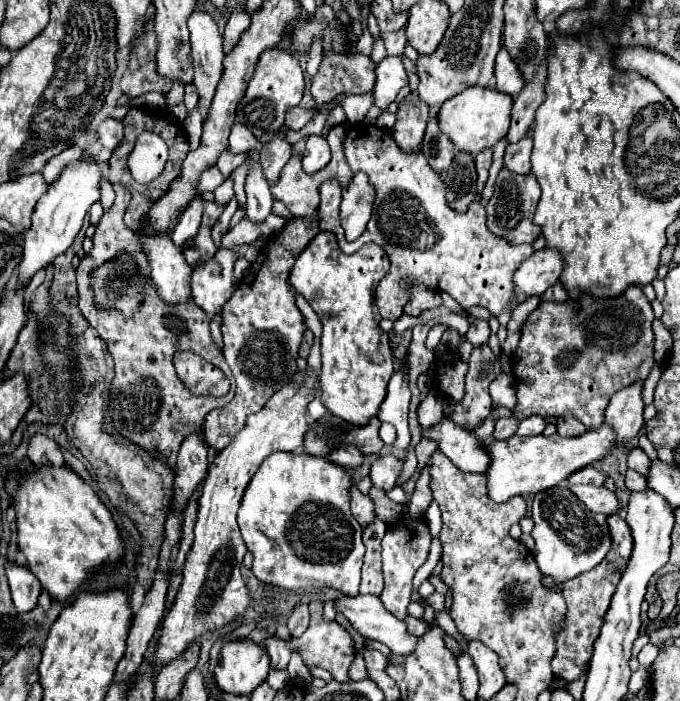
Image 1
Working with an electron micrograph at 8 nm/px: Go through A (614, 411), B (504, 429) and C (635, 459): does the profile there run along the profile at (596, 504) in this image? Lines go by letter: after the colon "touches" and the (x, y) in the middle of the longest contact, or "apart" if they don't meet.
A: apart
B: apart
C: apart

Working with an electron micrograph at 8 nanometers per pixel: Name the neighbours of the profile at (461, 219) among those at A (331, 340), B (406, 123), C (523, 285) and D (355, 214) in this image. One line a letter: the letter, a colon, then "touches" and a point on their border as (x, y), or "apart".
A: touches (359, 248)
B: touches (398, 145)
C: touches (515, 272)
D: touches (372, 205)

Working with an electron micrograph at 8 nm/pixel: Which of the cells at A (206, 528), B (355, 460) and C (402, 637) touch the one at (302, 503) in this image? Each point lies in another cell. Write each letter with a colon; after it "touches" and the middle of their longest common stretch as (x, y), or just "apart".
A: touches (244, 491)
B: touches (336, 464)
C: touches (352, 596)

